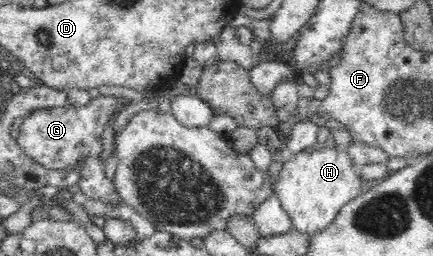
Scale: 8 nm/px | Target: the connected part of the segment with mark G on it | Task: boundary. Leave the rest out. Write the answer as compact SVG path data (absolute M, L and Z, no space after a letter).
M94 92L92 99L82 107L43 107L33 109L24 115L18 134L18 145L33 162L41 164L47 170L59 172L75 170L78 179L74 187L83 196L102 202L107 206L121 206L123 197L115 187L115 179L105 176L103 154L103 132L117 114L131 104L131 99L115 94L105 96Z

